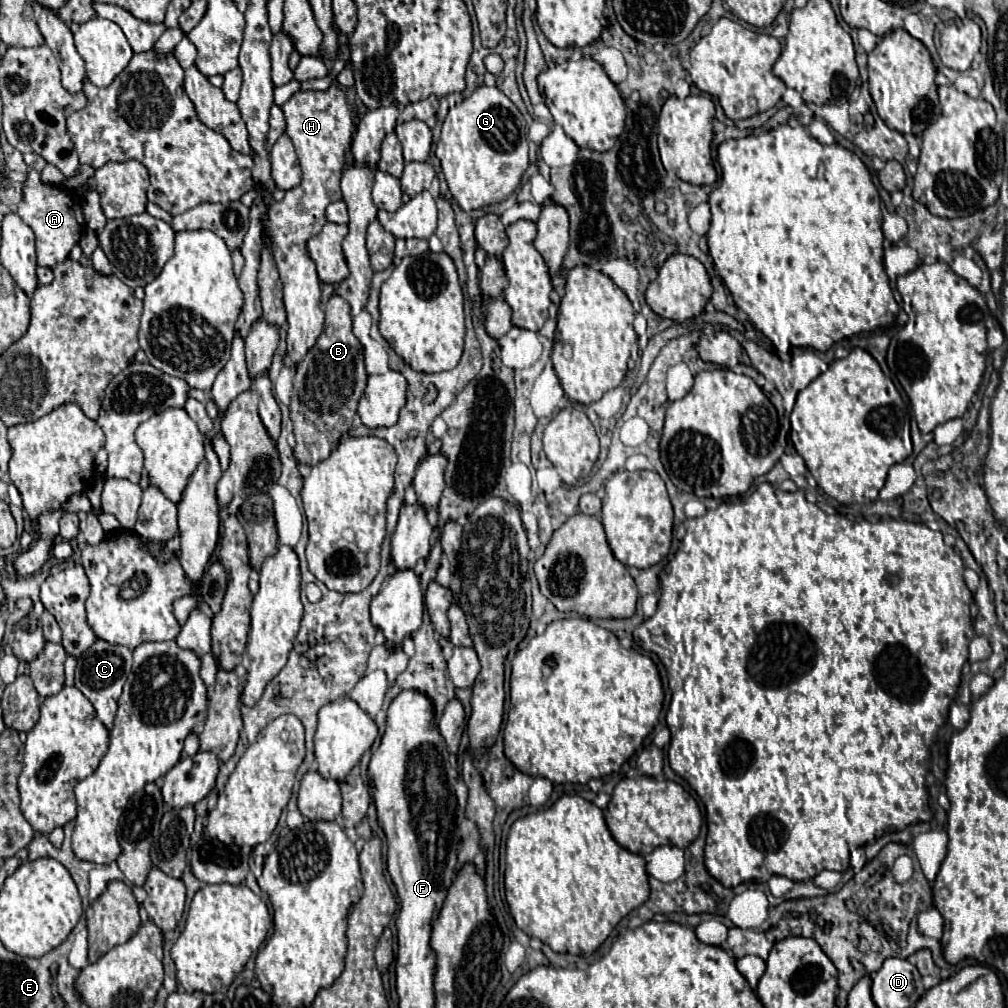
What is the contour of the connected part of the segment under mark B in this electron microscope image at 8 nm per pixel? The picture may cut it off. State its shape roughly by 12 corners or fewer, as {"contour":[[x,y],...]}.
{"contour":[[350,304],[296,364],[294,456],[328,458],[366,388]]}

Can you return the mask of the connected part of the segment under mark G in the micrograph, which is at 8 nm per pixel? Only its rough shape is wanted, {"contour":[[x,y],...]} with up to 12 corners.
{"contour":[[496,86],[452,106],[436,146],[466,212],[528,168],[526,122]]}

